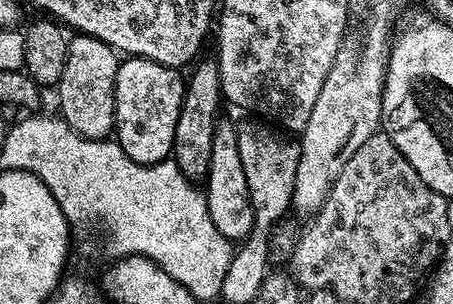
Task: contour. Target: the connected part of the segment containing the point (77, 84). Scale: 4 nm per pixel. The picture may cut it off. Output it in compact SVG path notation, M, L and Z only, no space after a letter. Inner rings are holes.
M84 35L69 37L67 64L63 66L63 79L59 79L55 93L58 103L61 104L60 116L79 136L99 140L108 138L114 132L118 64L117 50L107 43Z

